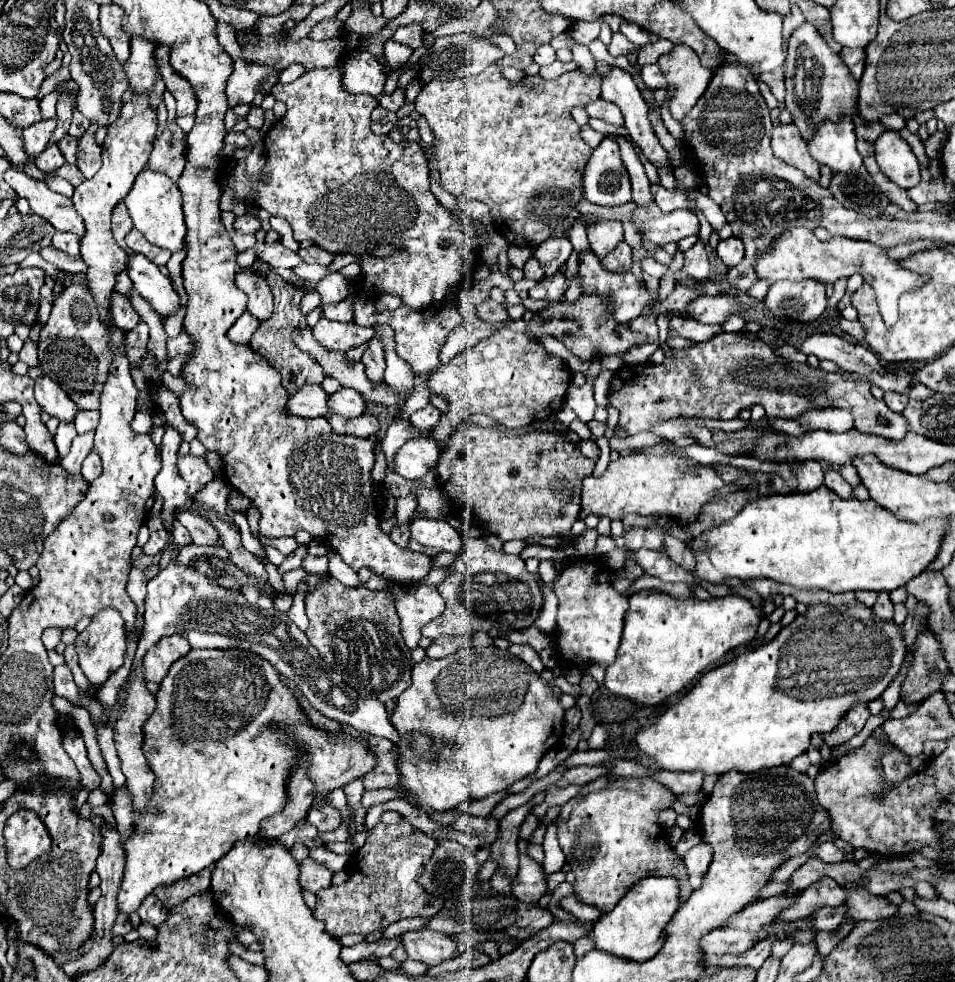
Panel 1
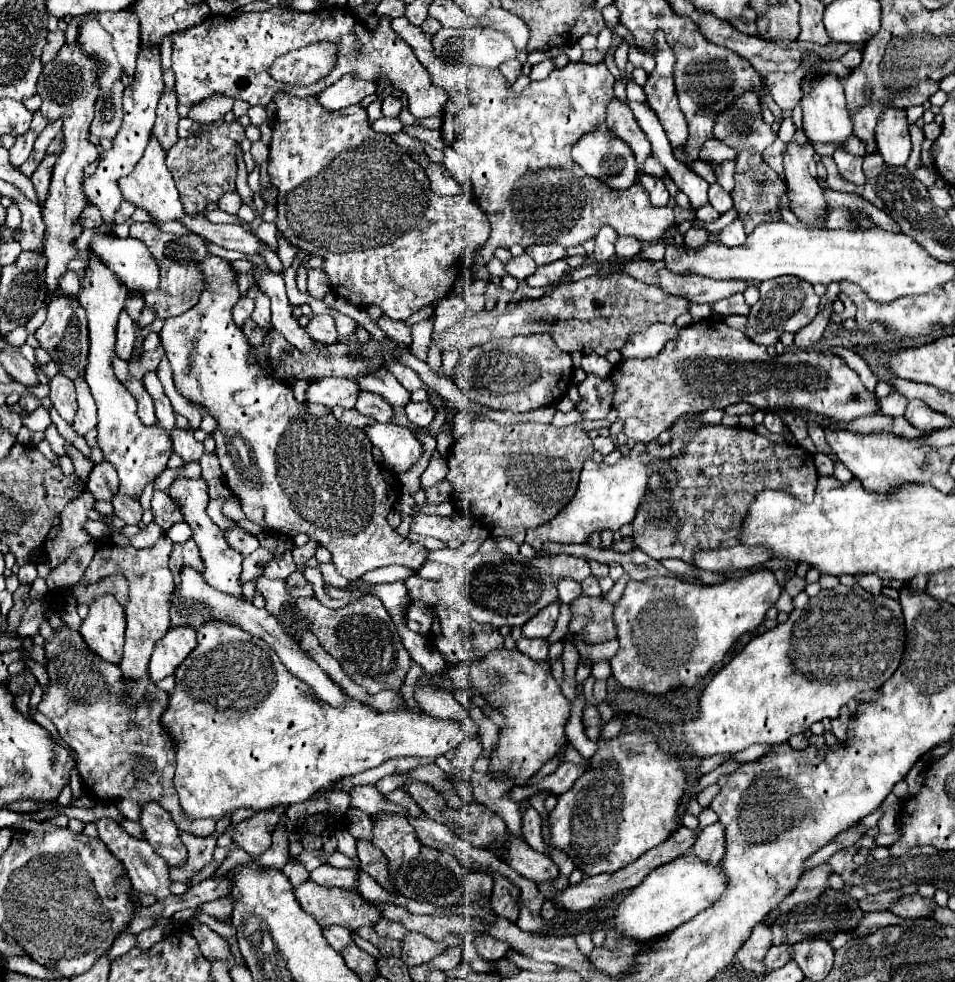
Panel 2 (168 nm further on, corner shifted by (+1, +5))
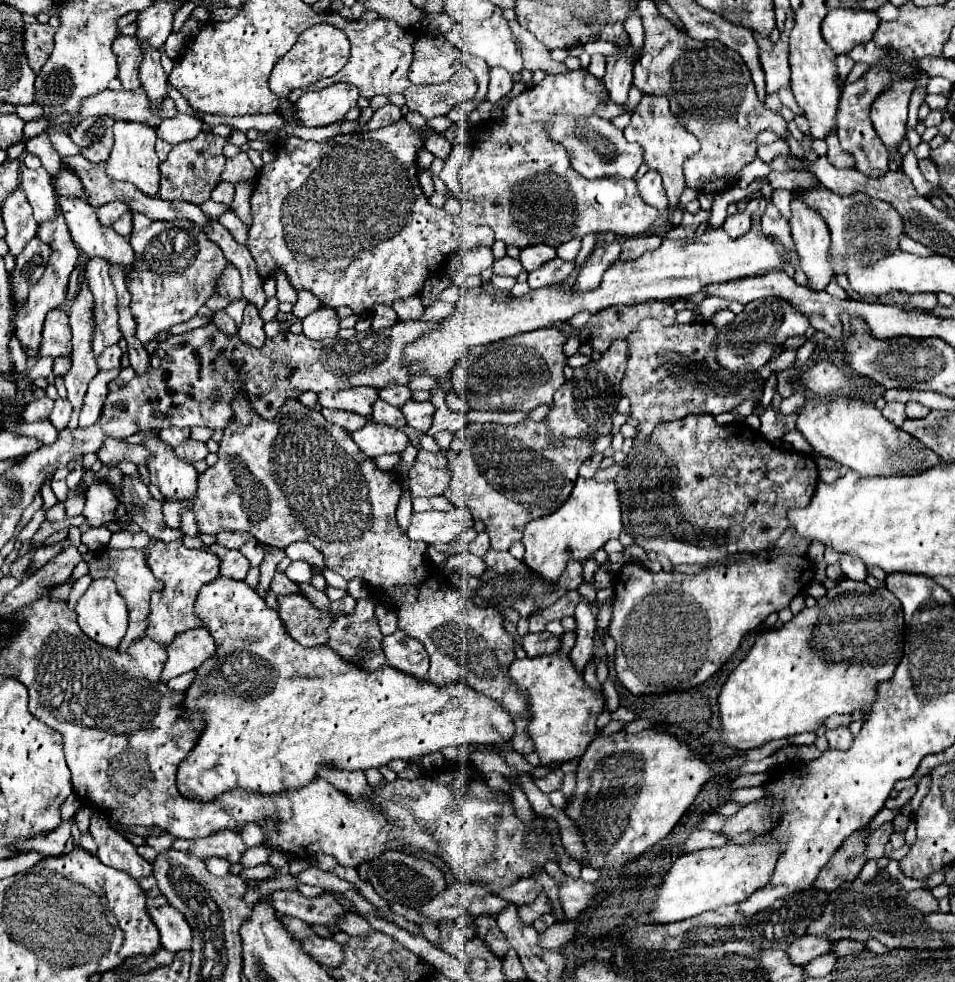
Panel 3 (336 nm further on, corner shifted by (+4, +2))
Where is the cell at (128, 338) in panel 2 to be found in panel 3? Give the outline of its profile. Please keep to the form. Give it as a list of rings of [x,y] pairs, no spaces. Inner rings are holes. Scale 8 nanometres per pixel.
[[[113,344],[113,346],[109,346],[109,350],[107,352],[103,352],[101,356],[99,356],[99,360],[97,360],[97,366],[99,366],[99,370],[119,370],[121,368],[121,348],[117,346],[117,344]]]

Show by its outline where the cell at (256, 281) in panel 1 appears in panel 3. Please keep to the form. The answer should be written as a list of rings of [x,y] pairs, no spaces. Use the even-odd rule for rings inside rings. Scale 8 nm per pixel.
[[[249,304],[245,308],[245,316],[243,316],[243,324],[239,328],[239,338],[243,342],[249,342],[251,346],[263,346],[265,342],[265,332],[263,332],[263,320],[259,316],[259,310]]]

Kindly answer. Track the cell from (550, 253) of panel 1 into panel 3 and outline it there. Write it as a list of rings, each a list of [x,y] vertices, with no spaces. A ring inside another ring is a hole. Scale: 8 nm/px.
[[[545,244],[527,246],[527,248],[521,250],[521,256],[519,256],[519,260],[521,260],[521,264],[523,264],[523,268],[525,268],[527,272],[537,270],[539,266],[543,266],[545,262],[549,262],[549,260],[553,260],[553,258],[557,258],[555,248],[545,246]]]

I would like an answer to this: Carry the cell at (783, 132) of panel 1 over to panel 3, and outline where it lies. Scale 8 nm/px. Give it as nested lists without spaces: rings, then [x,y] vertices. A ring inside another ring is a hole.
[[[793,192],[791,200],[791,236],[801,256],[801,268],[809,278],[811,290],[823,290],[833,272],[827,264],[829,252],[829,228],[821,214],[807,206],[805,196]]]

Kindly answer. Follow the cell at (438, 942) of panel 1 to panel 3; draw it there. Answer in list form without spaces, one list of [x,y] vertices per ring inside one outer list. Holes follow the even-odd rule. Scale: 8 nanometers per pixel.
[[[349,912],[349,916],[345,916],[345,920],[339,920],[339,930],[347,932],[349,936],[369,936],[373,932],[373,926],[363,918],[363,916],[357,916],[353,912]]]

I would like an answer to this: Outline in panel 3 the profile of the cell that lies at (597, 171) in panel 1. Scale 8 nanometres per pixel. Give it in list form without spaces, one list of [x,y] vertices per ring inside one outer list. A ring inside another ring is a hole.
[[[587,116],[587,118],[555,118],[549,130],[551,138],[557,138],[561,142],[569,156],[571,166],[585,178],[635,178],[637,168],[643,162],[643,150],[637,142],[627,142],[623,132],[605,118],[599,116]]]

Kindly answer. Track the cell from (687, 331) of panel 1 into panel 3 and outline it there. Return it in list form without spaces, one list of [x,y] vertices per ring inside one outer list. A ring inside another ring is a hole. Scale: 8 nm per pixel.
[[[617,340],[609,346],[609,350],[589,364],[575,368],[573,380],[565,382],[563,390],[553,396],[553,410],[549,412],[549,430],[555,438],[559,436],[589,436],[597,438],[599,434],[611,432],[611,418],[615,416],[619,396],[619,384],[625,374],[625,366],[629,360],[629,342]]]

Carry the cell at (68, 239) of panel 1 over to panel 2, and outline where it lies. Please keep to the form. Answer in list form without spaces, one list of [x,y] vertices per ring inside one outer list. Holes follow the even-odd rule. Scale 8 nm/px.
[[[88,205],[88,207],[82,211],[80,221],[82,221],[82,227],[84,227],[84,229],[92,229],[92,227],[102,227],[102,225],[104,225],[104,219],[102,219],[102,215],[100,215],[100,209],[98,209],[98,207],[92,207],[92,205]]]

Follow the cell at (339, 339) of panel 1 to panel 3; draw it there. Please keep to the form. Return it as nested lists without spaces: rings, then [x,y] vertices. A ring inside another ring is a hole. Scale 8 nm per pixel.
[[[319,308],[317,312],[311,312],[305,320],[303,320],[303,334],[307,338],[313,340],[325,340],[325,338],[333,338],[339,330],[339,318],[335,314],[333,308]]]

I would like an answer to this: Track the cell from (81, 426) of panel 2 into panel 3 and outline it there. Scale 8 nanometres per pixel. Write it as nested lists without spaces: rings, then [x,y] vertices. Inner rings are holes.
[[[81,278],[79,294],[69,308],[69,324],[73,330],[71,368],[63,376],[65,388],[67,388],[67,400],[73,404],[75,412],[81,412],[87,386],[89,386],[91,378],[99,372],[97,362],[93,358],[93,350],[91,350],[95,322],[89,322],[89,306],[95,306],[93,294],[89,292],[87,280]]]

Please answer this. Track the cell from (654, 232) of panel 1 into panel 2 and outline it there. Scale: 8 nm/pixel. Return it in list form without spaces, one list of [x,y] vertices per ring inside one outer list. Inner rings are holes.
[[[396,17],[392,19],[392,29],[414,49],[418,61],[422,63],[422,67],[430,73],[430,79],[432,79],[432,85],[436,87],[442,87],[444,91],[448,91],[449,100],[446,104],[444,111],[443,124],[441,127],[441,133],[445,144],[444,148],[444,163],[448,167],[449,174],[458,182],[460,188],[469,190],[474,196],[474,200],[478,203],[478,207],[484,211],[484,215],[488,217],[490,221],[490,227],[492,227],[492,233],[490,233],[490,239],[488,243],[494,245],[494,247],[512,247],[514,243],[522,245],[522,247],[528,247],[528,245],[536,245],[536,243],[558,243],[562,247],[570,247],[570,245],[580,245],[588,239],[592,239],[602,225],[610,225],[616,229],[618,235],[630,235],[630,237],[636,237],[644,243],[650,243],[650,241],[658,241],[662,237],[662,233],[674,225],[674,211],[670,207],[654,207],[648,199],[648,193],[646,189],[640,185],[640,183],[634,183],[630,189],[624,189],[624,191],[610,191],[608,187],[604,187],[604,183],[600,183],[600,179],[592,179],[590,175],[584,175],[580,173],[578,175],[578,165],[570,159],[570,145],[574,145],[584,133],[592,131],[598,123],[604,121],[604,115],[606,115],[606,105],[610,103],[610,99],[614,97],[614,77],[612,73],[608,71],[608,67],[604,63],[596,63],[596,65],[586,65],[582,61],[578,63],[568,63],[564,69],[554,69],[544,81],[532,81],[522,93],[514,93],[510,89],[510,85],[504,81],[504,77],[500,75],[498,69],[484,69],[484,67],[468,67],[466,63],[464,65],[446,65],[442,63],[440,57],[434,55],[434,49],[432,49],[432,35],[430,33],[424,33],[420,27],[412,27],[412,23],[408,23],[406,17]]]

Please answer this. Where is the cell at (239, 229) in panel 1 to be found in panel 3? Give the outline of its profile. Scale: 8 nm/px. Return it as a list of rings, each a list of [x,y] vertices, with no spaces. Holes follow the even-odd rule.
[[[229,182],[217,184],[217,188],[211,192],[211,200],[213,200],[213,202],[219,202],[219,204],[223,204],[223,206],[227,206],[227,208],[231,208],[233,196],[235,196],[235,188],[233,188],[233,184],[229,184]]]

